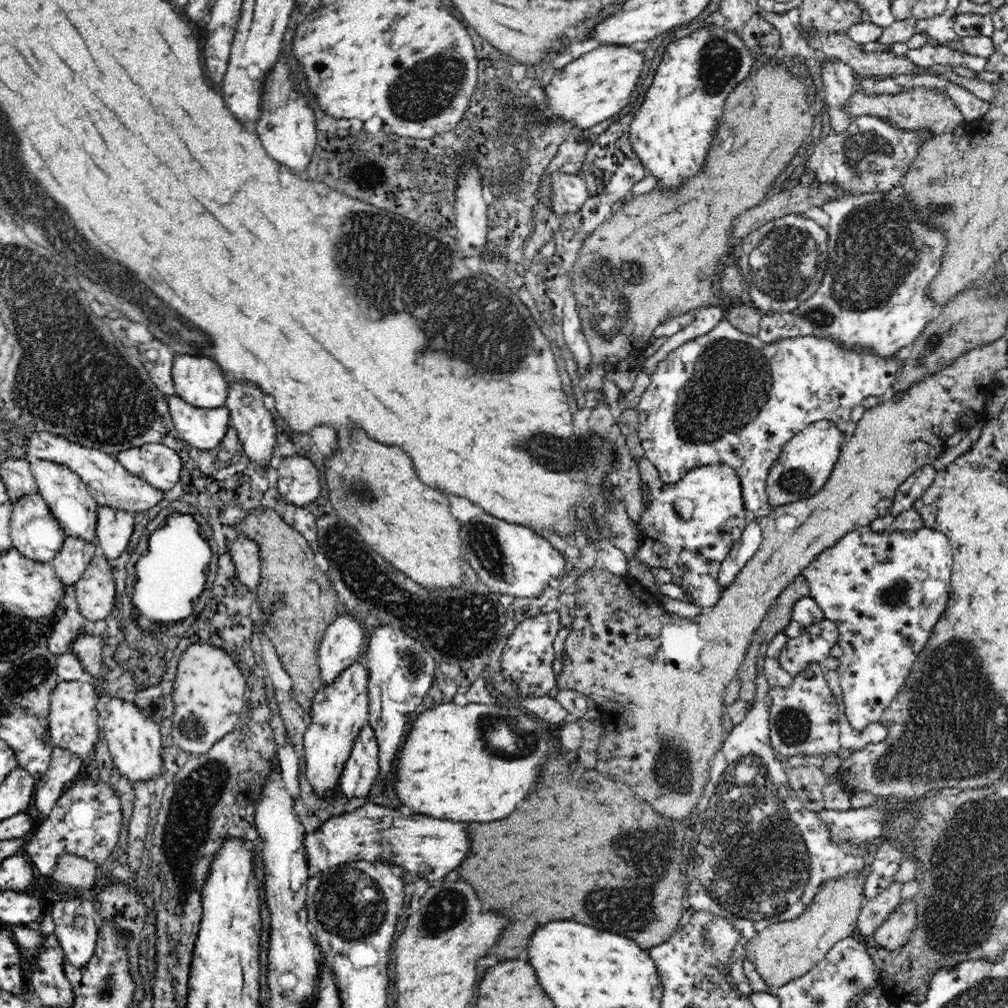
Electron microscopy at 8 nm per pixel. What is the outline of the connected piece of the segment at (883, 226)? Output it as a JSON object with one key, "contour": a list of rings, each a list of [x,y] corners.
{"contour":[[[902,191],[842,196],[822,204],[821,209],[827,211],[830,220],[827,267],[818,291],[792,312],[772,316],[762,314],[757,336],[764,343],[776,343],[795,336],[830,337],[849,350],[868,348],[881,358],[892,358],[907,351],[941,310],[928,301],[926,285],[938,274],[939,262],[946,248],[943,234],[939,230],[929,230],[919,222],[910,199]]]}

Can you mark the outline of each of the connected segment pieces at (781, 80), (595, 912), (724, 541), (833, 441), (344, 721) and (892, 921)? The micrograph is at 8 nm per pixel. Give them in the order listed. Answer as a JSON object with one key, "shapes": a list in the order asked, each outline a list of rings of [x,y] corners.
{"shapes":[[[[762,61],[758,62],[760,66],[757,63],[753,68],[748,76],[750,80],[746,78],[742,88],[736,86],[730,92],[722,122],[719,121],[714,140],[707,149],[706,162],[672,192],[667,192],[670,188],[656,187],[644,195],[629,198],[614,216],[588,234],[572,280],[577,310],[582,314],[579,316],[581,330],[596,367],[647,354],[653,345],[654,330],[668,317],[723,304],[712,292],[712,278],[716,276],[720,257],[728,250],[725,237],[729,236],[732,220],[764,201],[772,182],[784,172],[814,128],[815,113],[810,114],[804,81],[788,71],[785,61],[778,61],[774,66],[762,66]]],[[[552,759],[543,766],[540,769],[544,780],[542,786],[536,786],[538,790],[528,794],[526,802],[508,818],[470,824],[472,846],[468,858],[458,868],[460,878],[472,884],[485,912],[496,910],[495,914],[509,918],[490,954],[496,952],[502,958],[512,952],[512,958],[518,958],[518,954],[526,952],[526,944],[530,944],[530,932],[534,932],[538,924],[546,924],[546,920],[578,920],[598,930],[632,938],[646,950],[664,944],[678,930],[678,922],[687,910],[686,886],[681,886],[682,881],[678,879],[686,834],[684,822],[687,820],[678,821],[656,814],[648,804],[637,800],[626,784],[595,769],[587,770],[576,759]]],[[[647,459],[640,460],[638,464],[642,484],[648,484],[652,504],[642,512],[642,520],[630,524],[640,530],[642,542],[638,544],[636,557],[650,568],[668,569],[673,574],[673,582],[685,592],[686,601],[697,604],[705,610],[713,607],[720,594],[718,574],[722,561],[727,557],[732,545],[740,540],[741,534],[748,523],[742,487],[738,475],[730,466],[722,463],[694,467],[688,470],[684,476],[674,484],[666,484],[658,476],[657,468]]],[[[826,420],[822,423],[810,424],[794,435],[783,446],[782,452],[770,467],[767,476],[766,496],[772,508],[806,500],[820,492],[834,470],[834,464],[840,456],[845,439],[837,425],[826,423]]],[[[362,659],[353,662],[337,676],[336,682],[326,685],[312,698],[311,720],[303,735],[304,781],[309,782],[320,796],[338,786],[338,776],[345,774],[345,764],[353,751],[356,736],[363,725],[369,724],[368,669]]],[[[913,899],[903,903],[873,932],[875,943],[887,951],[896,951],[904,947],[914,930],[915,903]]]]}

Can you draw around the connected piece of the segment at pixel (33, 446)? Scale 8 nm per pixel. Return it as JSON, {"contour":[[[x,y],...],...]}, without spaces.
{"contour":[[[48,432],[24,434],[24,446],[26,449],[25,458],[30,463],[44,459],[70,467],[86,483],[90,495],[94,497],[99,506],[108,506],[134,514],[152,508],[164,496],[164,492],[160,492],[145,480],[128,472],[113,455],[86,448],[56,434]]]}

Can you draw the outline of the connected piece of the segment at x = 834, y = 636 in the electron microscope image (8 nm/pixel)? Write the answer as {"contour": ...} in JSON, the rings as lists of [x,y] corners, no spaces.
{"contour":[[[824,619],[803,627],[795,638],[789,638],[778,656],[778,663],[791,674],[797,675],[808,668],[812,661],[824,665],[830,658],[830,648],[838,642],[839,634],[835,622]]]}

